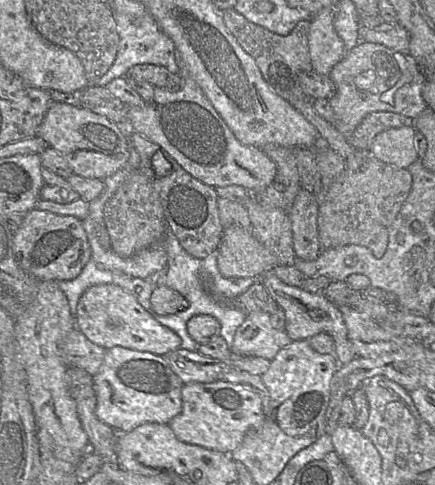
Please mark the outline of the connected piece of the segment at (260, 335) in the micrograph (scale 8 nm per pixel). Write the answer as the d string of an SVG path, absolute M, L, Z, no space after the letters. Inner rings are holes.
M252 312L245 317L243 323L236 330L231 352L233 356L255 356L271 361L283 347L292 342L293 340L286 331L279 331L272 327L269 313Z

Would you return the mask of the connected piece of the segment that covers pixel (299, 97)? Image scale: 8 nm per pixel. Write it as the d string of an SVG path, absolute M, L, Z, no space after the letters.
M234 8L223 10L222 17L228 31L236 38L243 50L254 58L265 82L274 93L291 105L309 99L300 86L298 76L303 71L313 69L308 45L310 19L298 22L288 35L281 36L249 22Z

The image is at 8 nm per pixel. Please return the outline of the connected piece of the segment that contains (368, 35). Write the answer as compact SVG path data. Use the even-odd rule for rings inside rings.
M359 19L359 39L394 50L408 51L410 36L408 31L397 22L383 23L374 28L363 28L360 26Z

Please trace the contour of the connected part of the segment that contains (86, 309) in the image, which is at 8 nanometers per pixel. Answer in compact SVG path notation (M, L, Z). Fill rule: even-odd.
M114 284L88 288L80 297L74 315L75 326L91 342L105 349L114 346L167 355L181 348L181 338L171 329L161 325L137 301L136 297Z

